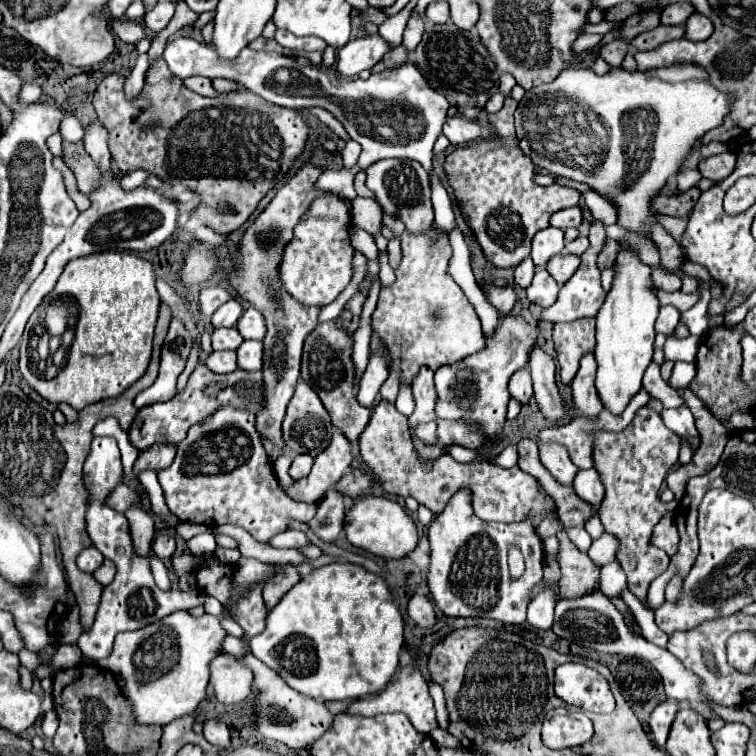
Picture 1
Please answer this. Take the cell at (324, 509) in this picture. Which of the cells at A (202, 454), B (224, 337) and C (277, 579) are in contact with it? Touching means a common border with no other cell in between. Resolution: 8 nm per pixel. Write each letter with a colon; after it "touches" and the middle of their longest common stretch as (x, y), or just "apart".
A: touches (313, 516)
B: apart
C: apart

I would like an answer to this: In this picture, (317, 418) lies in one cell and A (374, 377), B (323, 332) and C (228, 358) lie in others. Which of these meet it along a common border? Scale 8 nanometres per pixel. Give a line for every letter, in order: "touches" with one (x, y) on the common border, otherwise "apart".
A: apart
B: touches (320, 400)
C: apart

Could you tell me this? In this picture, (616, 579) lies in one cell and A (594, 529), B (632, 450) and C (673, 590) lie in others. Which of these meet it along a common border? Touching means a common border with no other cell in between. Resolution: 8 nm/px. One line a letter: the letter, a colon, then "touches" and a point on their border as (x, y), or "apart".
A: apart
B: touches (624, 572)
C: apart

